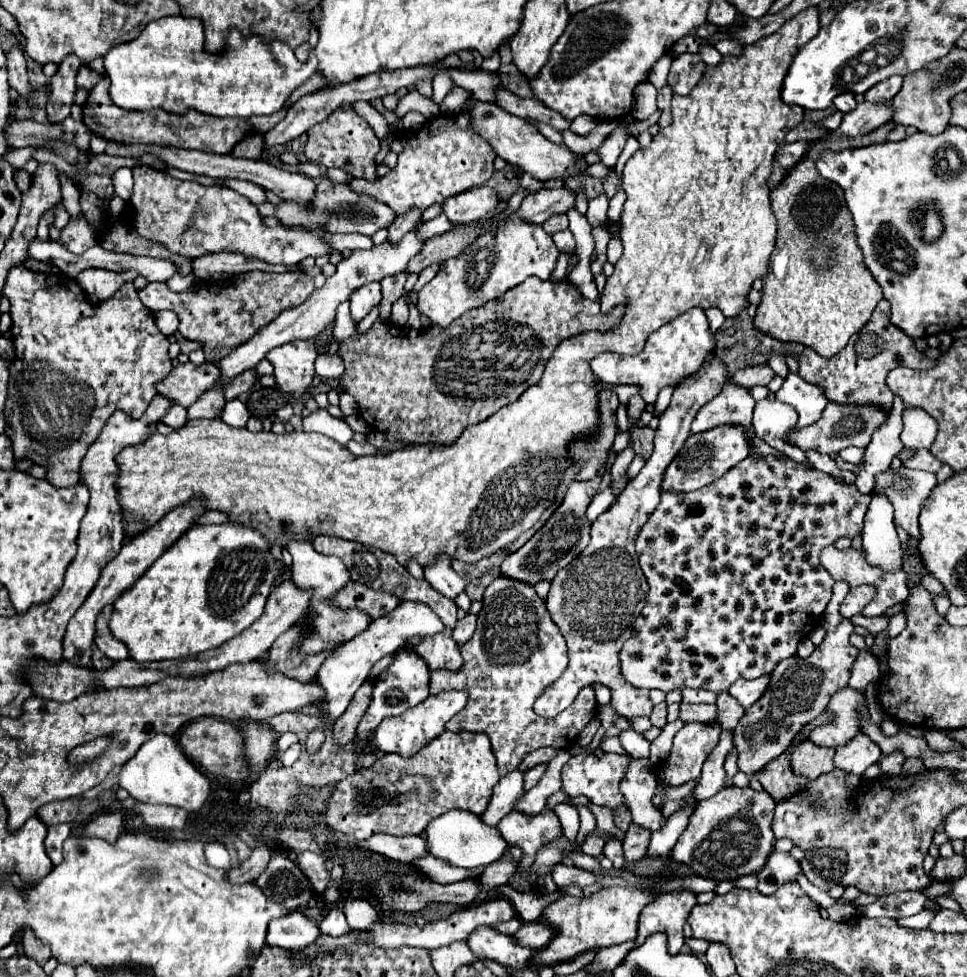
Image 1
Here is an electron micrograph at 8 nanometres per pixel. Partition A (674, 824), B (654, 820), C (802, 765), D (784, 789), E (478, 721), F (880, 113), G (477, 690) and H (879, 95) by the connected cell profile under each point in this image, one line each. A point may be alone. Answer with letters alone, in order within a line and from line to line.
A
B
C
D
E G
F
H

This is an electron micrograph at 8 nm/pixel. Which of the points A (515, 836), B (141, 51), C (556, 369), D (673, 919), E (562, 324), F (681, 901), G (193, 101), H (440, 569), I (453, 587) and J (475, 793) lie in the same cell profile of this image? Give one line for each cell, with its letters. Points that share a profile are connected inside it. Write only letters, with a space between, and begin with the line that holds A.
A
B G
C
D F
E
H I
J

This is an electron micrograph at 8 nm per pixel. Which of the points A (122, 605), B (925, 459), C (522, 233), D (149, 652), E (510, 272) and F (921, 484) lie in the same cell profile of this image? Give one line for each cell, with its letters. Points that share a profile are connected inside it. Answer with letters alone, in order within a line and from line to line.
A D
B
C E
F

